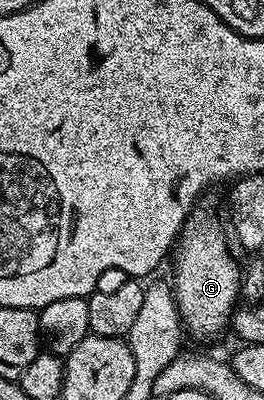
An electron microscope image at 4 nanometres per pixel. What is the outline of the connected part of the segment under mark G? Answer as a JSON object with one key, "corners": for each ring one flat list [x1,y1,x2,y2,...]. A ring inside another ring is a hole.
{"corners":[[192,212,182,224,182,232,178,234,176,248,172,253,172,288,183,326,189,332,191,329,198,337,214,337,228,329,231,324,231,314,235,312,240,301,239,282,243,270,239,263,237,265,234,262,234,257,230,254,231,242,224,229,222,234,217,219,201,217,199,213]]}

